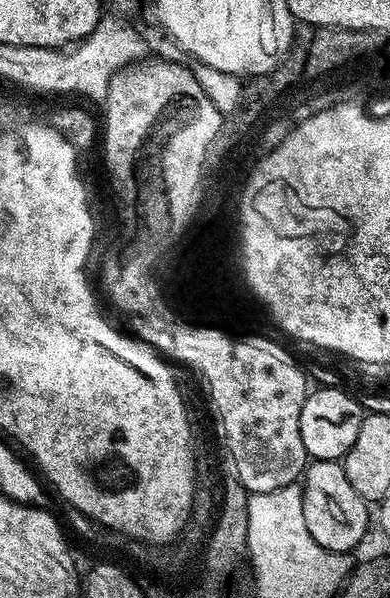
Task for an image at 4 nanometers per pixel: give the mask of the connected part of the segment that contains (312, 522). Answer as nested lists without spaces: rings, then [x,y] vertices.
[[[314,461],[306,464],[300,482],[303,499],[303,519],[307,519],[307,531],[319,547],[332,553],[349,553],[371,529],[371,509],[361,498],[359,491],[351,487],[341,461]]]

